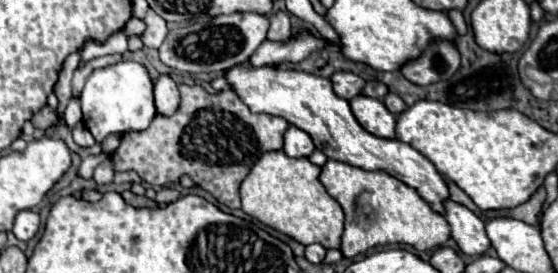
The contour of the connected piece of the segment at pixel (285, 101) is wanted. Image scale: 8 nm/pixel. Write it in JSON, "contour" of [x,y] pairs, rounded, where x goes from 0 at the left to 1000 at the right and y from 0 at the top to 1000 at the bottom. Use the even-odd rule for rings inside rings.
{"contour":[[[439,234],[403,264],[403,286],[450,410],[471,410],[482,425],[504,425],[518,454],[550,484],[565,535],[593,586],[622,593],[651,623],[686,623],[729,681],[744,689],[776,769],[794,777],[790,733],[805,725],[805,696],[783,615],[747,549],[719,513],[679,505],[647,469],[647,454],[629,418],[625,374],[597,337],[590,286],[539,256],[500,256],[500,249],[439,249]]]}

